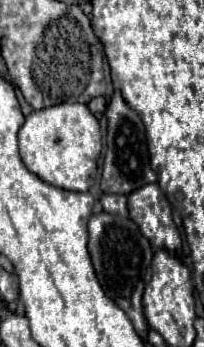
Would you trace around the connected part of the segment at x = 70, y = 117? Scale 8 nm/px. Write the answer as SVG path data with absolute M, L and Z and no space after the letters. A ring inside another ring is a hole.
M63 102L31 112L19 130L19 150L27 168L41 180L71 192L87 192L91 188L101 148L101 126L85 104Z

